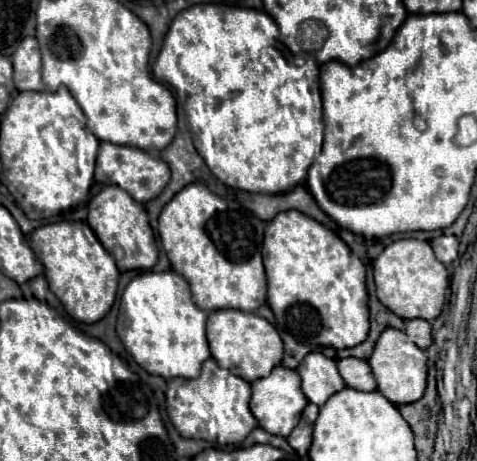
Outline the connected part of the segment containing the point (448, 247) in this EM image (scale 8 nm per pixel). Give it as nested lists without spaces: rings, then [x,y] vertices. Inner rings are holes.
[[[437,236],[437,238],[433,238],[431,240],[431,246],[433,246],[433,250],[435,250],[435,256],[445,264],[445,266],[449,266],[459,254],[457,254],[457,250],[459,250],[459,242],[457,242],[457,238],[455,236]]]

